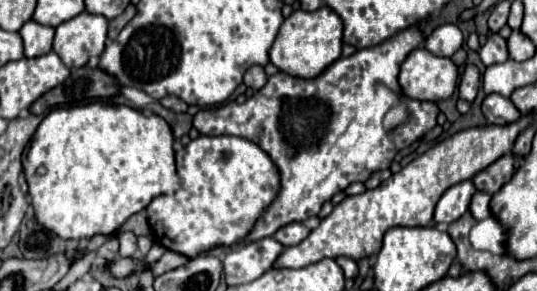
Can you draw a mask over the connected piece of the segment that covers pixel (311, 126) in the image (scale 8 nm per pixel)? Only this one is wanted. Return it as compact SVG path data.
M413 25L399 31L389 41L383 41L381 45L375 45L371 49L359 49L351 57L337 59L317 79L309 79L309 81L297 79L279 71L277 75L267 79L263 89L259 89L253 97L249 97L241 105L227 103L213 109L199 109L199 113L195 115L195 123L201 135L237 135L237 137L249 139L257 143L279 169L281 191L275 197L275 201L263 211L263 215L255 221L253 229L247 235L247 241L259 241L263 237L271 237L275 235L277 229L293 221L307 221L309 217L317 217L321 211L321 205L325 201L331 201L335 193L345 191L351 183L357 183L357 181L365 183L375 171L389 169L399 149L409 147L411 143L415 143L419 137L423 137L427 131L435 127L435 119L439 115L439 107L435 103L423 103L423 105L407 103L407 115L403 123L391 129L383 125L385 113L403 103L403 93L399 85L401 63L423 41L425 41L423 31L419 29L419 25Z

